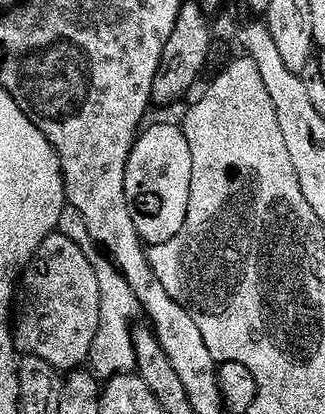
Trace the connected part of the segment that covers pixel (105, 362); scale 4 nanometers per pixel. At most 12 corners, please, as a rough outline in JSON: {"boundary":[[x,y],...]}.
{"boundary":[[68,206],[57,231],[90,257],[100,282],[100,330],[89,371],[102,382],[133,373],[136,294],[96,249]]}

